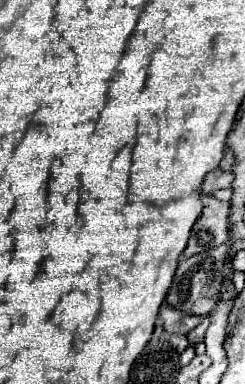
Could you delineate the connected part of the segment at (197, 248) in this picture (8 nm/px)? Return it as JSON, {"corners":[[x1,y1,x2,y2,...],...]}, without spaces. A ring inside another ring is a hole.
{"corners":[[201,194,203,212,191,230,189,244,183,256,193,256,207,248,217,248,227,242,227,202,219,202,209,194]]}

